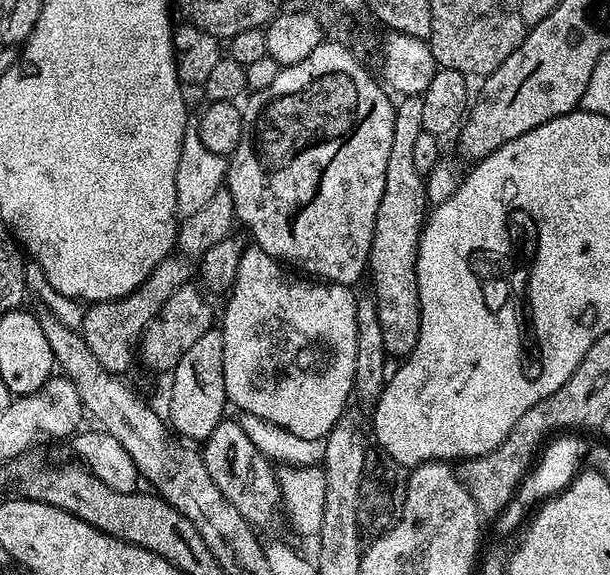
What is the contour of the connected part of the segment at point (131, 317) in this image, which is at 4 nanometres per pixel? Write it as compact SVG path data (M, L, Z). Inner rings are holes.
M170 256L161 261L127 296L110 302L92 303L85 311L85 319L79 328L79 333L84 338L87 348L95 354L99 364L111 374L124 375L124 370L135 362L135 351L138 349L141 333L157 318L157 313L171 300L175 288L190 285L191 277L195 274L195 266L190 259L184 256Z

